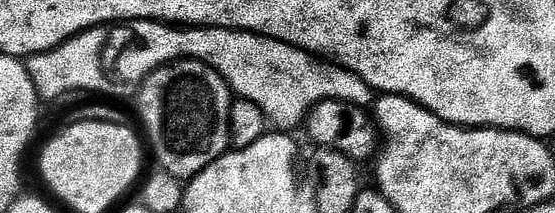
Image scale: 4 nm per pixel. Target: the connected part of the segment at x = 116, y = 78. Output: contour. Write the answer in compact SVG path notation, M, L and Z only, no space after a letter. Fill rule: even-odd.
M138 20L114 25L109 32L105 38L104 26L83 30L54 50L34 54L28 59L29 75L42 103L53 102L76 90L125 94L129 86L137 86L140 82L142 85L150 74L156 74L163 66L180 63L180 58L193 58L189 60L219 72L238 99L252 102L274 127L281 126L277 128L289 132L323 102L348 102L350 106L365 108L375 98L373 89L358 74L291 44L246 30L224 30L214 26L182 28L176 24Z

